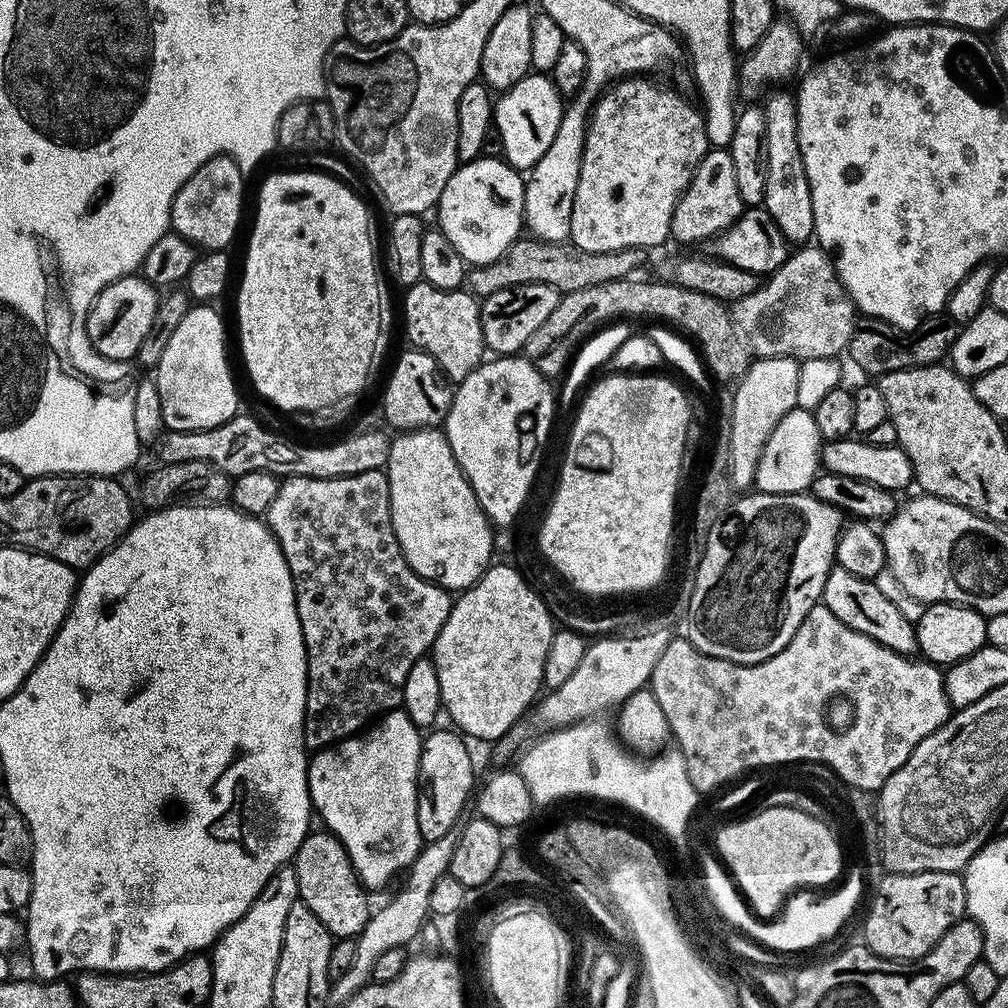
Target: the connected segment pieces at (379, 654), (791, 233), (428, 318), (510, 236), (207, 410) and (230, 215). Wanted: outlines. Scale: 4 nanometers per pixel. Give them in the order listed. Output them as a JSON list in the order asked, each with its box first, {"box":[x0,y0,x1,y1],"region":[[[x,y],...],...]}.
[{"box":[266,471,454,750],"region":[[[383,471],[358,473],[353,476],[330,477],[323,480],[318,477],[290,476],[281,479],[278,495],[274,502],[270,502],[270,510],[266,513],[266,523],[272,535],[280,544],[282,554],[288,563],[288,569],[296,583],[296,609],[302,626],[304,644],[308,648],[308,671],[326,683],[332,684],[336,692],[309,691],[306,702],[306,714],[304,715],[304,746],[308,750],[319,750],[336,744],[339,740],[345,740],[348,736],[357,735],[365,726],[390,712],[399,709],[404,703],[402,690],[406,682],[406,674],[410,674],[410,666],[418,662],[431,649],[432,643],[438,638],[446,618],[450,614],[454,603],[453,597],[439,584],[432,584],[429,580],[423,580],[418,575],[388,576],[388,571],[395,564],[404,564],[404,555],[400,552],[400,546],[396,542],[396,535],[392,529],[392,507],[390,506],[390,486],[388,477]]]},{"box":[762,90,814,246],"region":[[[784,90],[773,91],[762,104],[766,114],[766,162],[768,163],[766,194],[762,206],[770,214],[770,218],[774,218],[778,230],[782,230],[787,240],[793,245],[800,246],[813,239],[814,206],[810,202],[810,182],[806,178],[806,166],[802,162],[802,150],[798,144],[796,97],[791,91],[780,91]]]},{"box":[404,282,486,382],"region":[[[423,282],[407,285],[404,296],[404,332],[413,349],[430,354],[449,381],[459,382],[479,368],[486,356],[480,304],[467,290],[447,292]]]},{"box":[438,155,525,264],"region":[[[481,155],[479,158],[461,163],[455,174],[442,190],[438,213],[439,231],[450,238],[458,254],[469,264],[489,264],[511,244],[521,239],[524,228],[524,182],[525,177],[507,160]]]},{"box":[154,304,238,432],"region":[[[196,304],[173,330],[154,368],[163,427],[172,432],[201,432],[222,426],[238,414],[238,390],[228,368],[224,324],[210,304]]]},{"box":[170,156,246,250],"region":[[[229,156],[210,158],[174,194],[170,210],[171,231],[196,245],[200,250],[224,250],[240,228],[240,215],[244,212],[244,180],[246,174],[236,160]]]}]

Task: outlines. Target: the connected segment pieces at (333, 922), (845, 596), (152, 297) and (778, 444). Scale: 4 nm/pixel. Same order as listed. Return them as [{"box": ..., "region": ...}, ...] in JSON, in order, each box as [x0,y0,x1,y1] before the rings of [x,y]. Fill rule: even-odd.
[{"box":[294,830,370,938],"region":[[[327,830],[316,831],[309,831],[294,857],[300,891],[299,903],[310,906],[310,910],[334,938],[355,938],[366,926],[370,915],[369,893],[357,878],[339,838]]]},{"box":[822,566,917,658],"region":[[[839,566],[833,567],[826,578],[822,602],[830,614],[834,614],[834,618],[855,632],[866,634],[874,642],[903,656],[912,658],[917,655],[915,623],[908,620],[906,614],[902,614],[902,610],[898,610],[898,606],[894,606],[894,602],[890,602],[890,598],[886,598],[886,594],[882,594],[873,581],[858,578],[850,574],[850,570],[842,570]]]},{"box":[84,274,162,362],"region":[[[140,274],[124,276],[106,285],[96,295],[84,323],[84,329],[94,351],[108,360],[117,362],[131,361],[136,357],[142,340],[150,335],[156,326],[157,312],[162,301],[161,297],[156,295],[156,285],[145,280]]]},{"box":[755,408,822,496],"region":[[[792,408],[774,426],[757,464],[755,491],[768,496],[794,496],[804,494],[812,487],[822,468],[822,441],[818,422],[807,408]]]}]

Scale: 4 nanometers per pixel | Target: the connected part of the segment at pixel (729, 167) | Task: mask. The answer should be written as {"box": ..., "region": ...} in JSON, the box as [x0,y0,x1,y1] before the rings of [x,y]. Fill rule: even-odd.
{"box":[672,148,746,244],"region":[[[712,148],[702,158],[690,186],[682,194],[672,215],[673,241],[680,244],[705,242],[726,231],[739,218],[746,205],[738,194],[738,181],[734,175],[734,158],[730,158],[727,148]]]}

